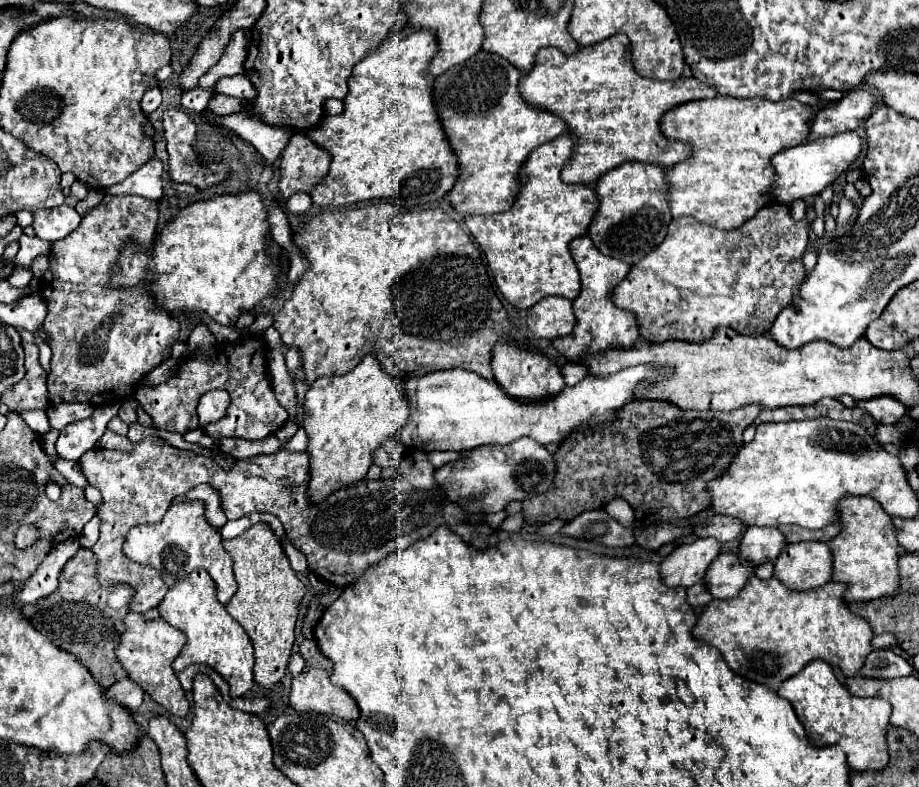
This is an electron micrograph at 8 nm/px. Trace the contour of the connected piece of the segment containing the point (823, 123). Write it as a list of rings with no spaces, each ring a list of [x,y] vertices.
[[[858,89],[858,91],[846,93],[836,103],[828,103],[816,113],[810,139],[820,139],[826,135],[834,135],[840,131],[852,131],[860,127],[860,123],[864,123],[868,115],[872,115],[876,101],[878,97],[872,91]]]

